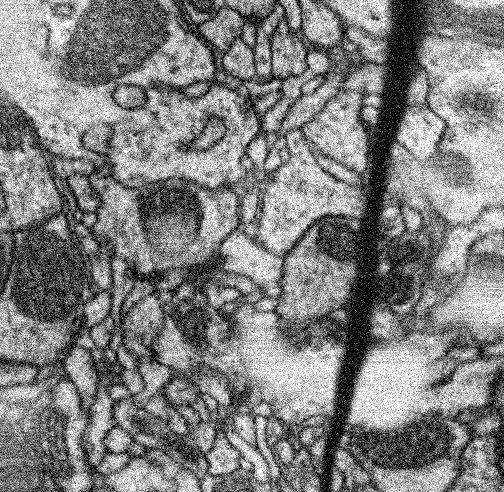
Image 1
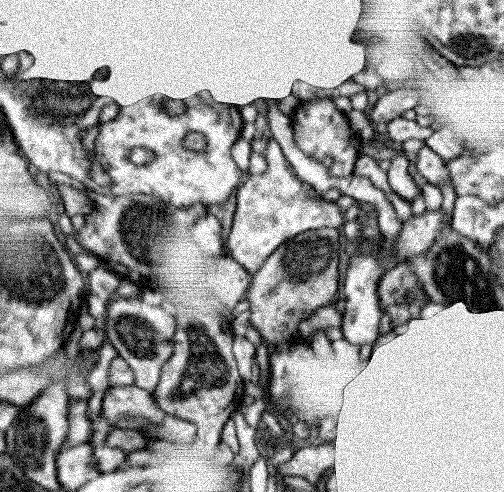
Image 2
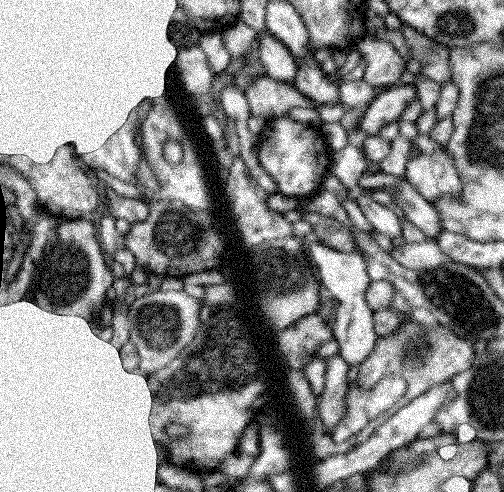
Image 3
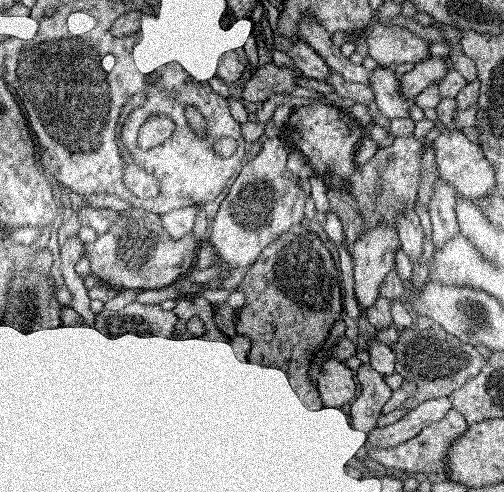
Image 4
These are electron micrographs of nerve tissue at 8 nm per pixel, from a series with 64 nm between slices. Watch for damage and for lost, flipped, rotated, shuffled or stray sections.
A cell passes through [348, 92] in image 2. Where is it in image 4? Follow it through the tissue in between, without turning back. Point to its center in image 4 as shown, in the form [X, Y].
[264, 82]

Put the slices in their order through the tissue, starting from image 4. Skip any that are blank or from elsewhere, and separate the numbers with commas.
4, 3, 2, 1

